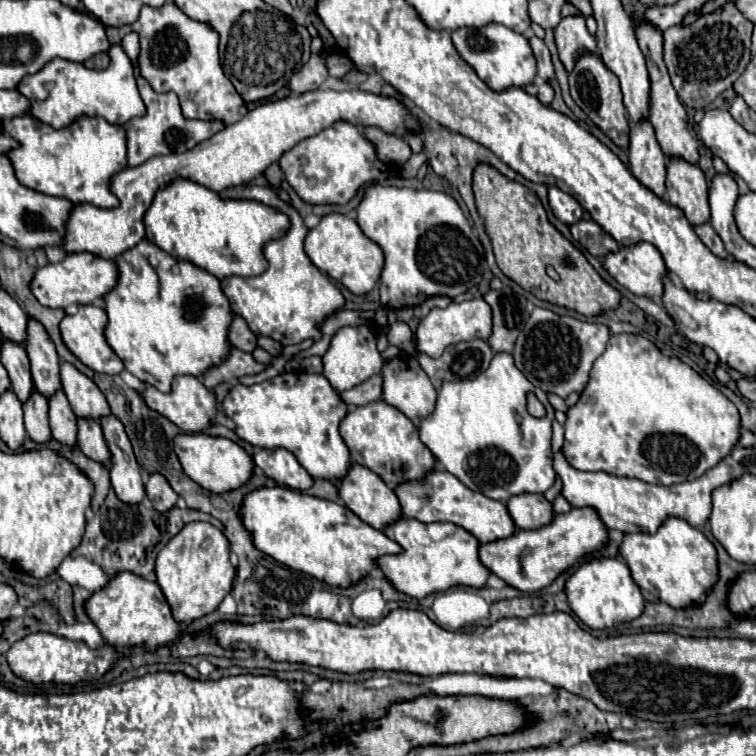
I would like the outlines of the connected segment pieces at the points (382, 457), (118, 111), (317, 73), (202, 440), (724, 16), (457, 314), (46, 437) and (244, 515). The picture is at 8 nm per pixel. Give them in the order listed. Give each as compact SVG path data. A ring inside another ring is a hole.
M381 399L351 409L339 425L339 435L349 447L351 459L377 473L389 487L401 483L403 479L419 479L423 471L431 471L435 465L435 457L419 441L413 421Z
M113 45L111 63L107 69L87 69L81 63L65 61L65 59L53 59L45 63L37 73L27 75L19 81L17 91L29 99L29 115L59 129L67 127L67 123L73 123L79 115L95 115L103 117L109 123L123 125L131 117L143 115L145 107L139 97L133 67L127 59L121 45Z
M313 37L311 61L307 65L303 65L297 73L293 73L293 77L289 79L291 95L315 91L327 79L327 67L325 67L325 59L321 57L321 47L323 47L323 41L319 37Z
M179 433L173 437L173 451L181 461L183 471L201 487L211 491L229 491L241 487L253 473L253 461L243 447L231 439L213 437L205 433Z
M731 5L719 15L705 15L691 27L669 27L663 33L665 63L673 81L673 87L685 107L703 109L715 101L715 97L729 89L743 73L751 59L751 31L753 23Z
M475 297L469 301L461 301L461 303L451 301L445 309L439 309L439 307L431 309L429 315L423 317L417 325L415 345L417 345L417 353L425 353L425 355L437 359L445 351L445 347L451 343L487 339L487 335L491 335L491 309L487 307L487 303L481 297Z
M33 391L31 399L23 405L23 411L25 411L25 431L27 431L29 439L39 445L51 441L47 399L43 399L43 395Z
M261 487L247 493L241 501L239 517L261 553L333 587L357 583L375 567L375 557L401 551L383 531L363 523L341 503L287 487Z

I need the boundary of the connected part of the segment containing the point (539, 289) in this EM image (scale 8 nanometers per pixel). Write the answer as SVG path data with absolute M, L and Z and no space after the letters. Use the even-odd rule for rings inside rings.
M479 167L479 171L475 171L475 201L493 243L497 265L511 281L541 301L573 309L585 317L603 315L619 307L621 293L605 283L585 255L549 223L541 201L531 189L517 181L503 179L493 167ZM547 267L559 273L559 281L547 275Z

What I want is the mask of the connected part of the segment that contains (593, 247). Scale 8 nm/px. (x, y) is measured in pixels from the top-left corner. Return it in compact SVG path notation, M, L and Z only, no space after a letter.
M577 221L569 229L573 239L579 241L595 257L605 255L607 251L615 251L615 247L619 247L619 243L611 235L607 235L595 221Z

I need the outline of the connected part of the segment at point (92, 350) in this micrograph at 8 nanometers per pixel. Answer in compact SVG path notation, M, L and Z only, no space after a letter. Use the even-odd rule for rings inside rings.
M79 305L79 311L73 313L73 315L65 315L59 323L59 329L61 329L61 339L65 343L65 347L83 363L87 365L89 369L97 371L97 373L109 373L109 375L115 375L115 373L121 373L123 371L123 363L121 359L115 355L115 351L107 345L105 337L103 337L103 329L105 329L105 323L107 323L107 315L101 307L95 307L95 305Z

